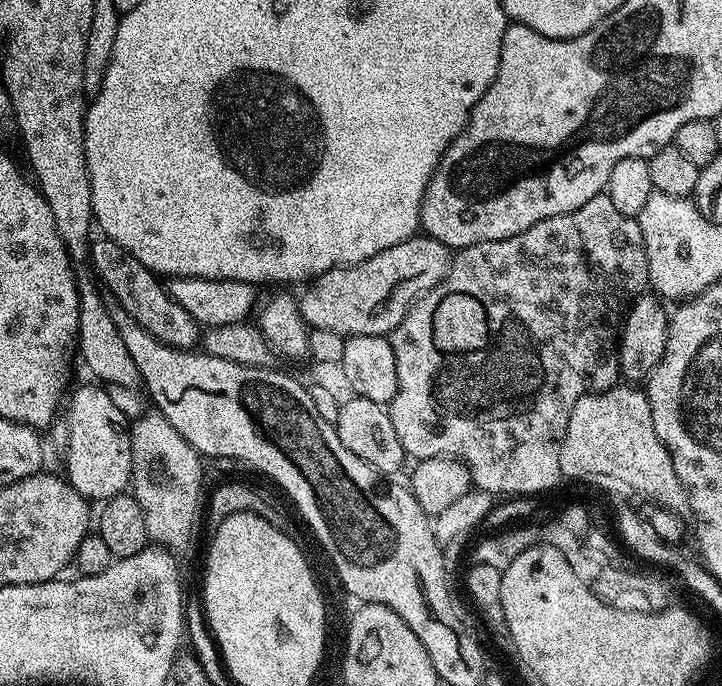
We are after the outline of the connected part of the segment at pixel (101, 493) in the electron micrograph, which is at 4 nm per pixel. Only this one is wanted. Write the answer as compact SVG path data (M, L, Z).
M91 382L92 384L84 384L76 393L72 396L72 401L67 401L66 412L68 408L68 413L66 413L66 419L68 422L68 429L70 430L70 438L68 439L68 450L66 453L66 459L68 459L68 472L66 471L66 479L69 484L71 484L74 490L78 490L80 494L84 496L84 499L89 502L103 502L111 498L111 496L119 496L129 487L130 481L132 479L132 463L130 462L130 454L128 453L128 434L129 429L126 427L126 420L124 424L124 412L119 408L118 405L112 401L113 393L109 391L107 387L101 386L99 383Z

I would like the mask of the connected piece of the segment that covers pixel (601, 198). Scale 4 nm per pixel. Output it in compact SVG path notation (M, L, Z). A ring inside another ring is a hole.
M601 194L590 198L590 202L586 202L586 206L578 206L578 210L570 210L570 214L558 214L554 218L542 218L542 222L534 222L534 226L530 226L530 230L526 230L522 234L514 234L514 238L502 238L501 240L491 240L490 242L478 242L474 246L466 246L459 249L451 257L448 270L444 277L440 279L440 283L436 287L431 288L428 293L416 302L416 306L408 311L406 318L402 318L402 322L392 333L390 339L392 341L392 349L394 350L394 366L398 374L398 386L391 404L387 405L390 414L390 422L394 422L394 434L398 434L398 438L402 442L405 453L409 457L413 456L413 461L419 462L426 458L438 458L439 456L449 456L455 460L460 460L468 468L468 473L472 479L473 485L479 491L488 492L494 498L509 497L529 497L536 498L539 492L548 492L556 483L562 480L560 475L560 443L564 440L566 434L566 426L570 426L570 414L574 414L574 406L578 402L578 398L587 396L590 389L594 392L605 392L607 388L616 387L621 379L620 374L620 330L624 323L625 316L628 315L628 309L632 303L636 301L636 297L641 295L649 287L648 279L648 263L646 262L646 246L642 242L642 230L637 217L627 216L626 214L618 214L618 209L614 207L614 202L610 202L607 194Z

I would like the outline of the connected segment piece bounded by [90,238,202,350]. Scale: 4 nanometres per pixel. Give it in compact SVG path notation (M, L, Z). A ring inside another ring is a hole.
M107 238L93 239L90 244L90 267L98 277L99 283L122 302L122 310L138 322L154 338L158 338L163 344L169 344L172 348L192 350L197 347L202 336L202 328L196 320L190 316L170 296L167 287L162 283L161 277L151 272L138 258L131 256L118 242Z

